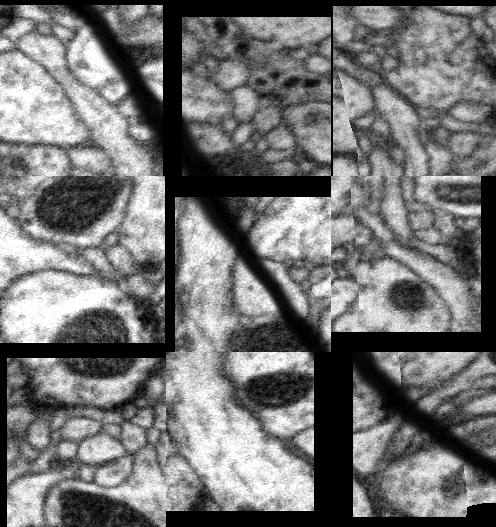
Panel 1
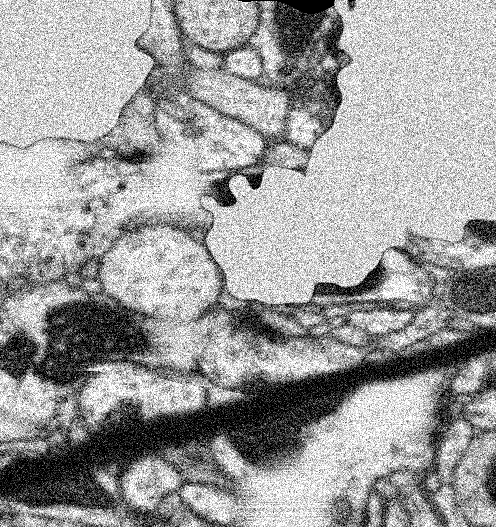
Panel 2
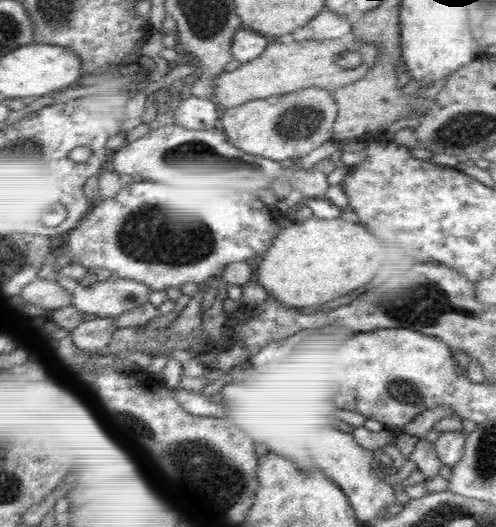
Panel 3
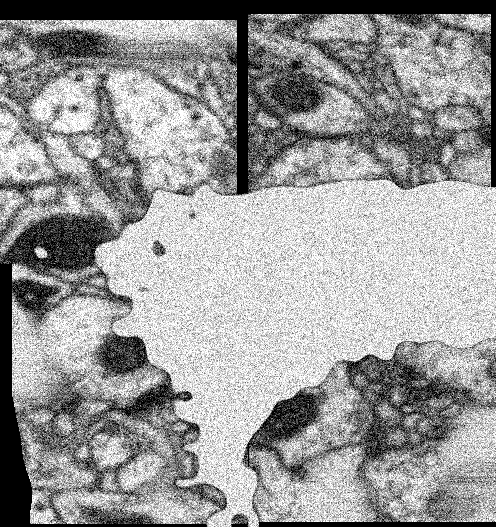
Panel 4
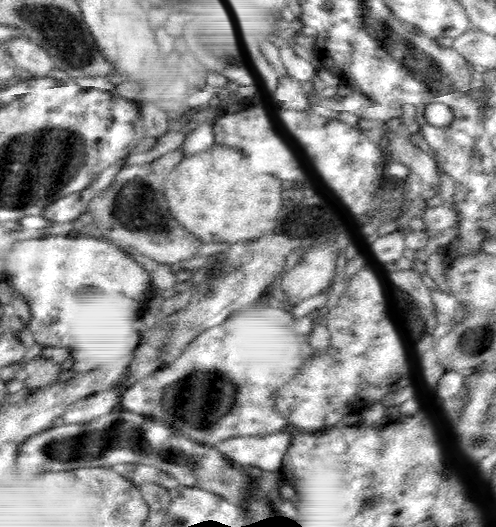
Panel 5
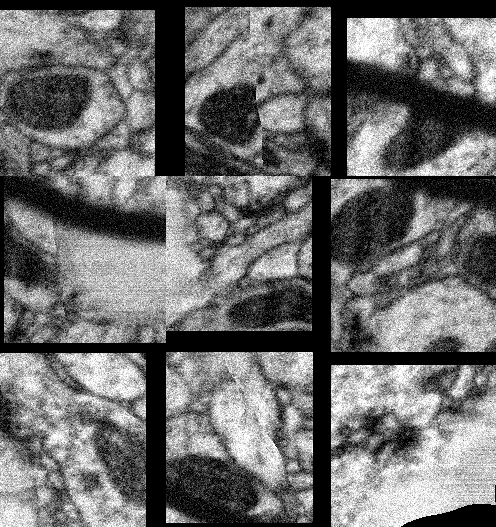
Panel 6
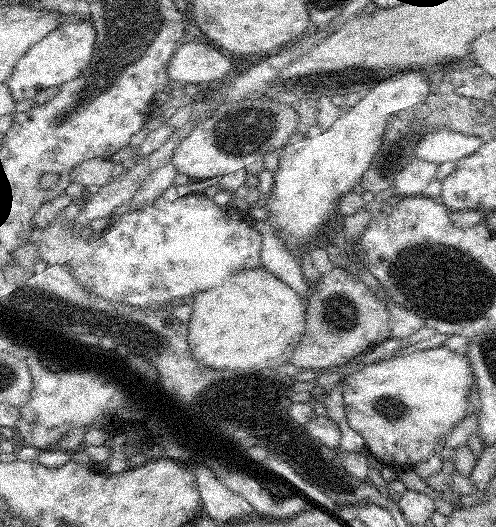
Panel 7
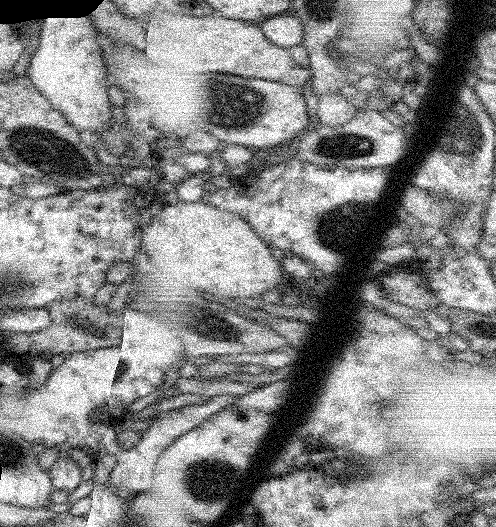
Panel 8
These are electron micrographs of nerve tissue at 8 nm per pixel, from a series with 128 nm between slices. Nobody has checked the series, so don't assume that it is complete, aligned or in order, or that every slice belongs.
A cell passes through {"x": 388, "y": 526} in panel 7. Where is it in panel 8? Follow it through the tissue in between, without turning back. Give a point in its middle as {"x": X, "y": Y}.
{"x": 135, "y": 469}

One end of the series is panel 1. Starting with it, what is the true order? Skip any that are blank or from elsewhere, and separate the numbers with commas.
1, 4, 7, 5, 6, 8, 3, 2

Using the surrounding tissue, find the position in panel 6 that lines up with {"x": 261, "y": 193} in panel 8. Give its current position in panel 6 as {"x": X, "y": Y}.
{"x": 79, "y": 178}

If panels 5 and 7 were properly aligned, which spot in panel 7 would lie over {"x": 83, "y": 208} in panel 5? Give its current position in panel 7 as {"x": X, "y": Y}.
{"x": 389, "y": 320}

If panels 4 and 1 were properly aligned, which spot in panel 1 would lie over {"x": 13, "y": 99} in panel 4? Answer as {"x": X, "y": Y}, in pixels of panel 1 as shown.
{"x": 44, "y": 57}

